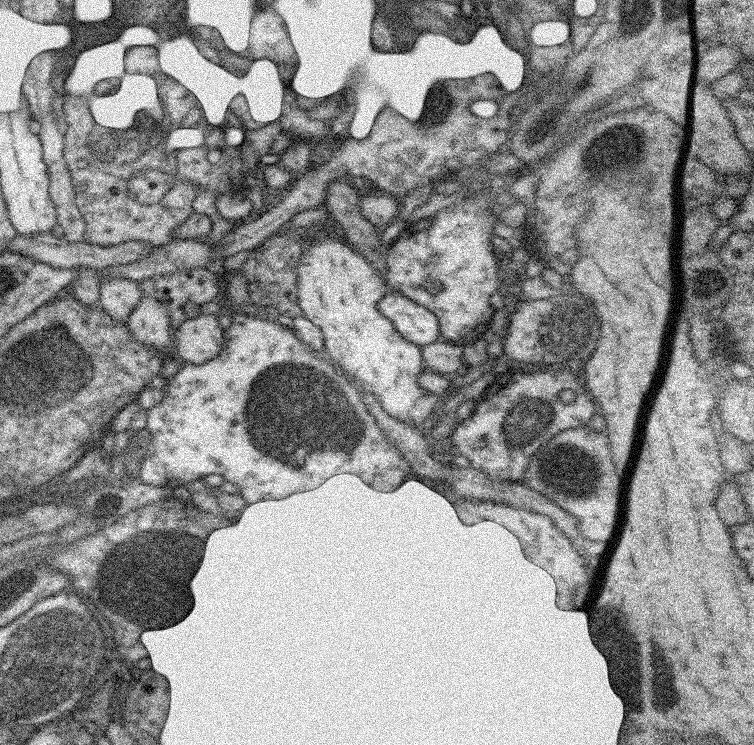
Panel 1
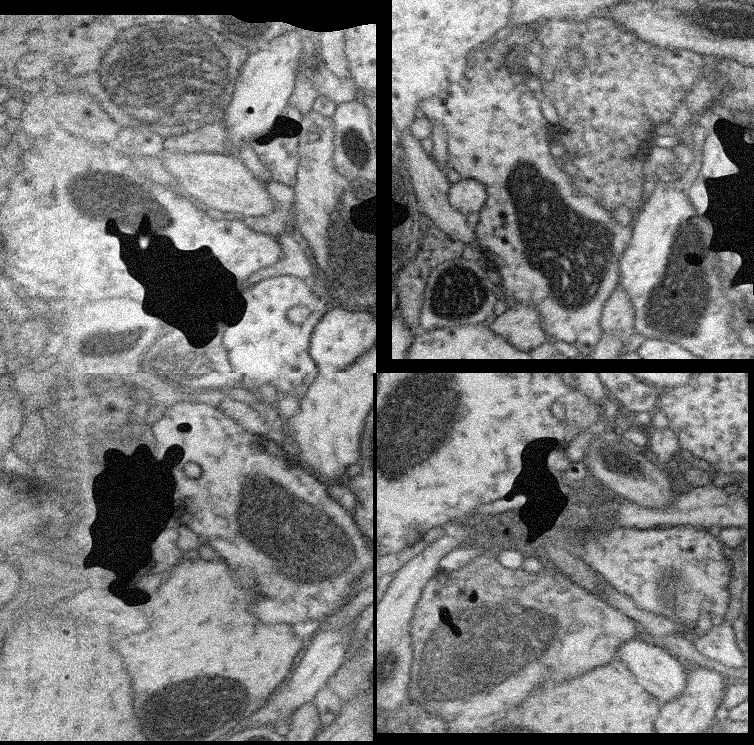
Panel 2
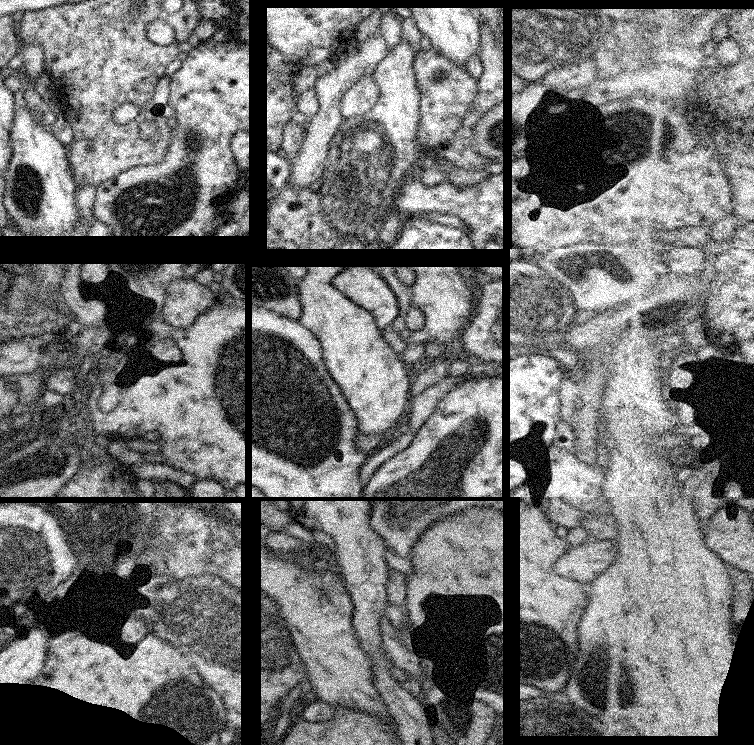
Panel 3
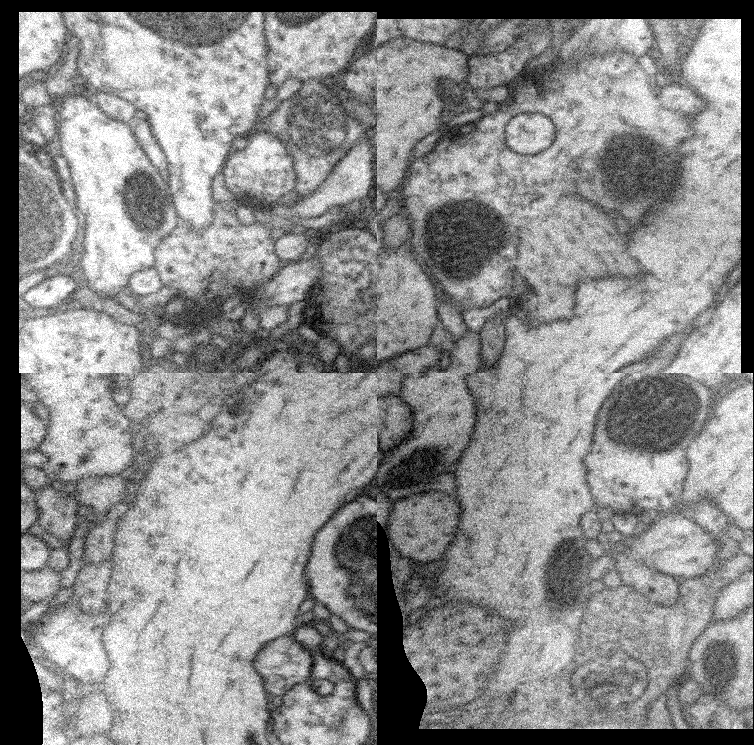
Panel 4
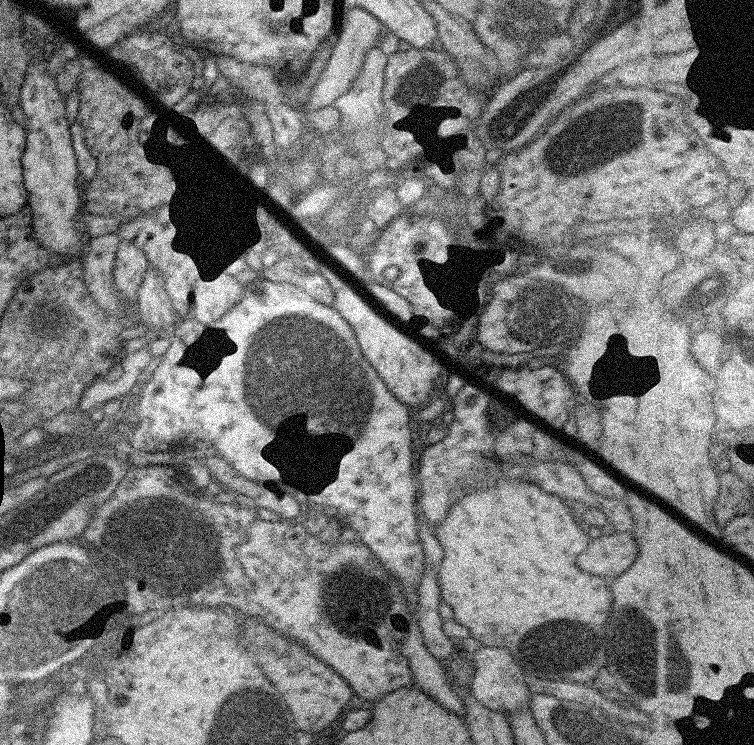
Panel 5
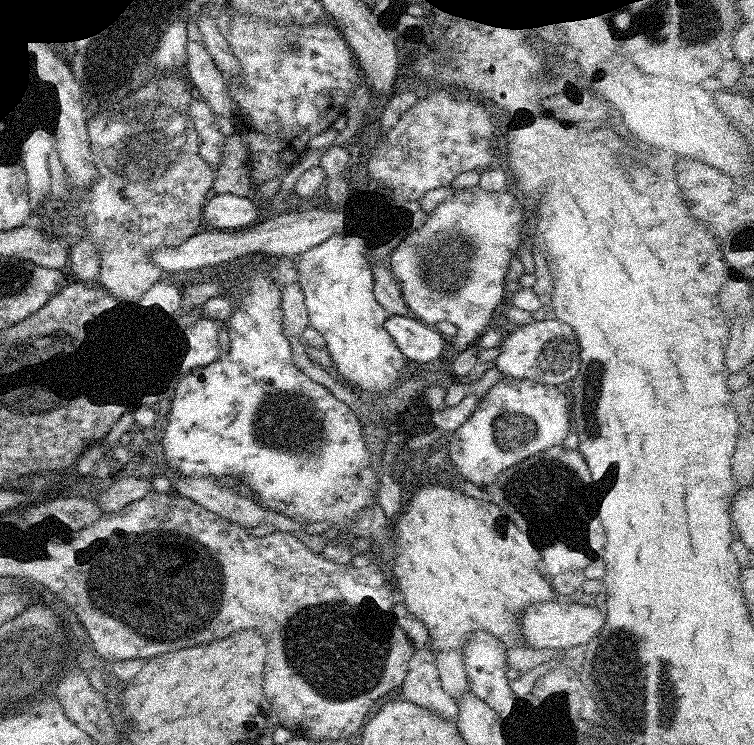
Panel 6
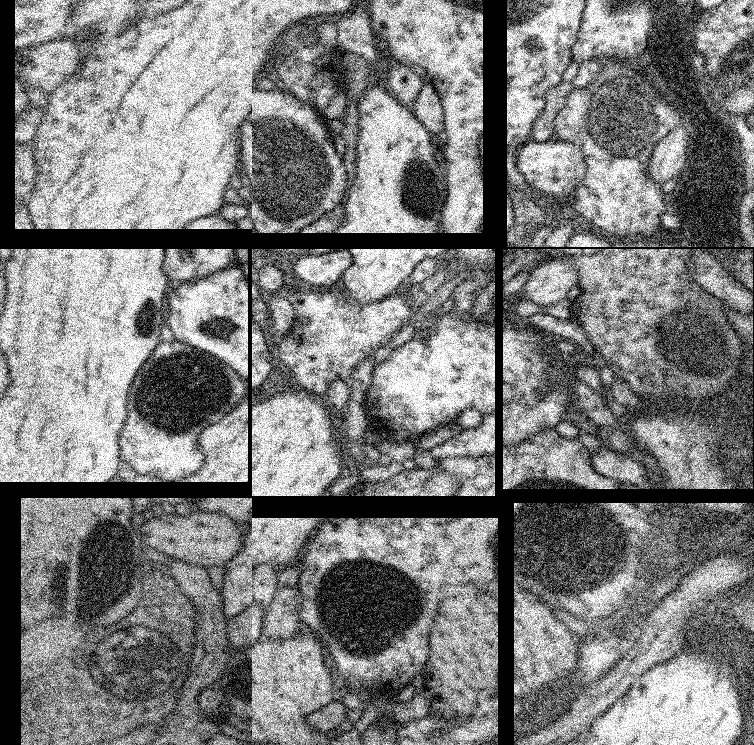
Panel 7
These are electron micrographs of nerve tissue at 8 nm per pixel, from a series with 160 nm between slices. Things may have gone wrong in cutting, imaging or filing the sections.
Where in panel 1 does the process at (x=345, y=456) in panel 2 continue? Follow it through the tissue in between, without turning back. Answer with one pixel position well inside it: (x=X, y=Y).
(x=338, y=290)

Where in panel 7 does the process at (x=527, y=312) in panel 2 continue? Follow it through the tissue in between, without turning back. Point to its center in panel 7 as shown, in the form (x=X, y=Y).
(x=546, y=286)

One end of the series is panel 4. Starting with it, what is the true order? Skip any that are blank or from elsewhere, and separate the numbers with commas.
4, 7, 6, 1, 5, 3, 2

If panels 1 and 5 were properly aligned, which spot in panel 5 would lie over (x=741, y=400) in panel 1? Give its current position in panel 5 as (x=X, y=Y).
(x=746, y=393)

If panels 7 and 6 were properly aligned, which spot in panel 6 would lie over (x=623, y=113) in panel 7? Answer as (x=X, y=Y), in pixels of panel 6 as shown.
(x=142, y=153)

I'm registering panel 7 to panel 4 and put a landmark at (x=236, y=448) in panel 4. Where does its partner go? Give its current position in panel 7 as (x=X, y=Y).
(x=180, y=24)

